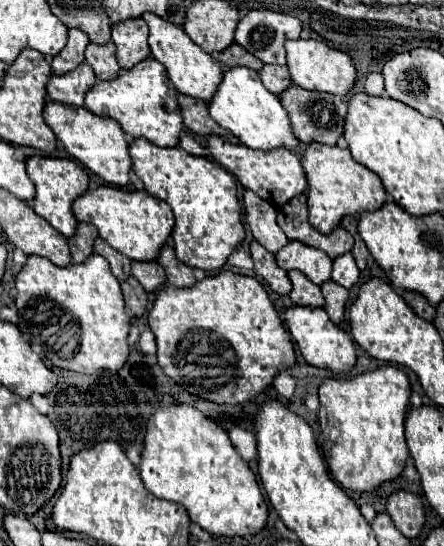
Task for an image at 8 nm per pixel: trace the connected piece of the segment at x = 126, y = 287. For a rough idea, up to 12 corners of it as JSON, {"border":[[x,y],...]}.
{"border":[[130,276],[120,282],[124,302],[134,316],[146,312],[148,294]]}

